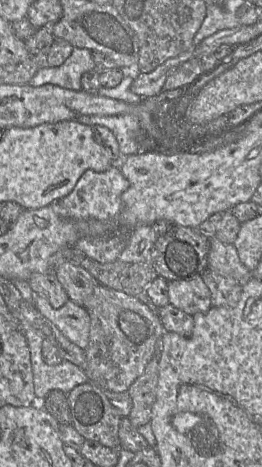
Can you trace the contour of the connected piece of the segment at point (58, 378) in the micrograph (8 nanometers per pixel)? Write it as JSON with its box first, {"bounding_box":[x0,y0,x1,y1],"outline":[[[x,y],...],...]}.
{"bounding_box":[20,325,90,400],"outline":[[[20,325],[20,329],[30,351],[36,400],[43,400],[52,390],[68,394],[74,387],[90,381],[80,367],[67,360],[55,366],[47,365],[42,359],[43,333],[29,325]]]}

